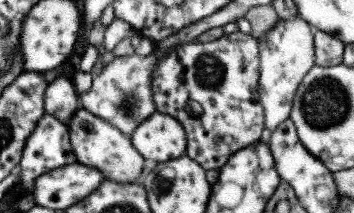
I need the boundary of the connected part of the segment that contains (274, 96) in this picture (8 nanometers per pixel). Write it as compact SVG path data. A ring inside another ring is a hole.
M301 17L279 19L265 38L259 38L259 102L264 108L265 126L272 132L290 117L293 98L303 77L315 65L314 28Z

